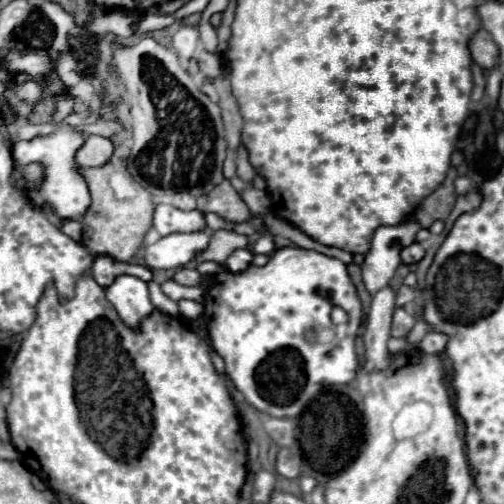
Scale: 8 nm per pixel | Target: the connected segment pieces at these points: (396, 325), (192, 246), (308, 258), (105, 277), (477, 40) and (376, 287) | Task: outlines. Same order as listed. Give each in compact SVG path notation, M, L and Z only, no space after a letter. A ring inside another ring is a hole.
M395 309L393 313L393 329L391 329L391 337L407 337L407 333L411 331L411 327L415 325L415 317L409 315L405 309Z
M211 229L197 233L173 233L161 237L145 249L145 263L149 269L179 269L187 265L209 243Z
M283 247L277 249L263 267L249 265L245 271L233 273L221 265L205 289L203 307L211 345L223 357L227 377L255 409L267 415L295 417L319 389L351 383L357 375L359 361L355 353L355 337L361 323L361 301L345 263L339 259L299 247ZM333 307L347 311L349 323L345 331L335 329L331 321Z
M97 255L97 257L93 259L91 271L93 271L95 281L97 281L101 287L105 287L105 289L107 289L107 287L115 281L115 277L119 277L119 275L135 275L135 277L139 277L139 279L143 279L143 281L151 281L151 279L153 279L151 271L149 271L147 267L131 265L131 263L121 263L121 261L115 261L115 259L109 257L109 255Z
M479 29L477 35L469 41L469 49L473 55L473 61L481 65L483 69L493 69L499 63L499 49L491 35L485 29Z
M405 221L393 227L379 227L371 241L371 251L361 265L365 287L371 295L385 289L401 265L401 249L415 241L415 233L421 229L417 221Z

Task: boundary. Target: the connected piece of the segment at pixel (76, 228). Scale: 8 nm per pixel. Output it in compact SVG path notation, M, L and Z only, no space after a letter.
M63 221L61 231L63 231L65 235L69 235L71 239L75 239L77 243L83 241L83 235L81 235L81 223L77 223L77 221Z

